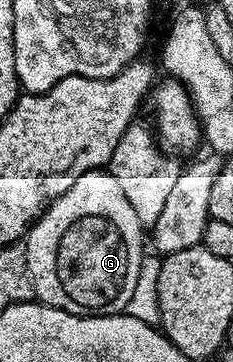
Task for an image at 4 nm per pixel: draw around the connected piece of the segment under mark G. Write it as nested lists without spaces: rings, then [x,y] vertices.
[[[107,169],[86,171],[81,177],[77,177],[77,181],[73,181],[73,185],[65,194],[51,200],[50,207],[31,224],[25,236],[27,264],[29,265],[31,280],[35,286],[35,299],[49,307],[56,307],[74,315],[117,315],[125,312],[126,306],[129,305],[129,299],[133,294],[133,289],[137,286],[138,270],[141,269],[141,261],[145,254],[143,234],[145,234],[145,228],[139,222],[137,213],[133,213],[133,205],[129,205],[121,185],[117,185],[117,177],[113,177],[110,170]]]

